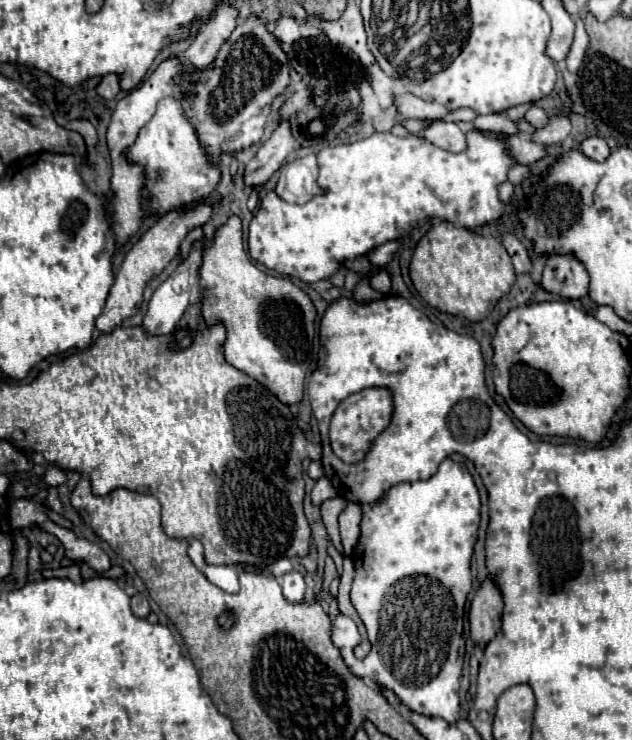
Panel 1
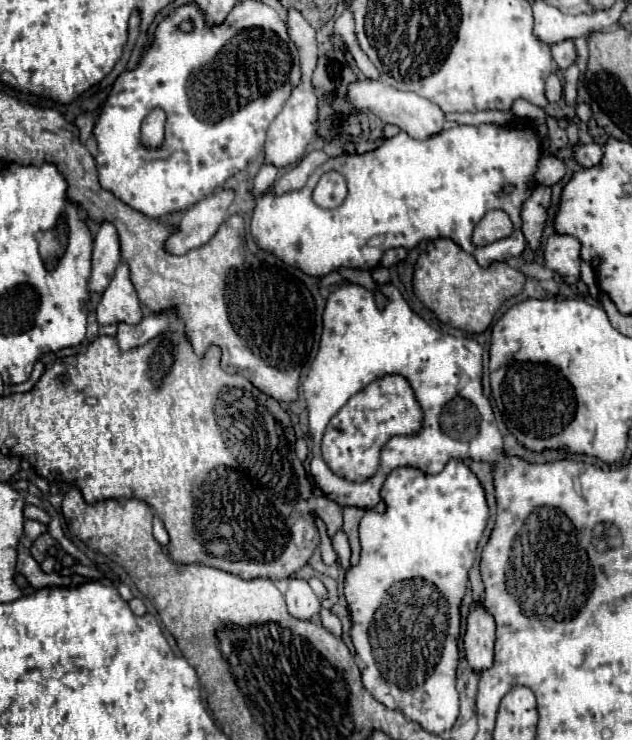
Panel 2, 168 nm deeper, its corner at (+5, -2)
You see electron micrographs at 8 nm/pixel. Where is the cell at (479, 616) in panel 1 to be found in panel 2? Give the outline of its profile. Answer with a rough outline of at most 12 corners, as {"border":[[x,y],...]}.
{"border":[[483,606],[467,616],[465,658],[473,672],[493,666],[495,620]]}

